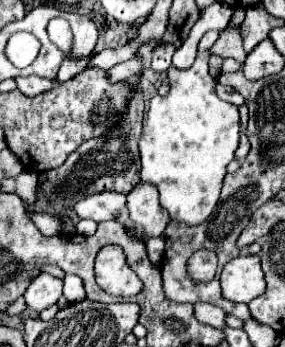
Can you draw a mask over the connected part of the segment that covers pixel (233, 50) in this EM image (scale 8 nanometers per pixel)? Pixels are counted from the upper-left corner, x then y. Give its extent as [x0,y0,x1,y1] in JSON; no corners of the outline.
[212,25,246,63]

